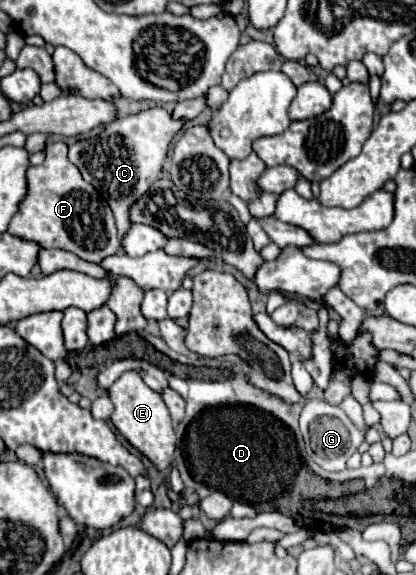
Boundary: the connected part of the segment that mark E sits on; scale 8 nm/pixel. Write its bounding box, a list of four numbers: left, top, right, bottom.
[109,370,175,470]

